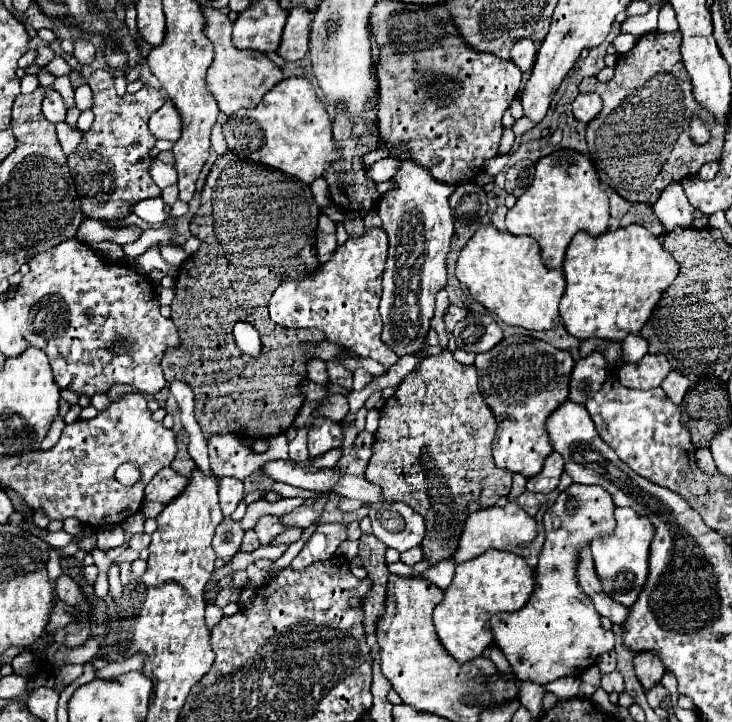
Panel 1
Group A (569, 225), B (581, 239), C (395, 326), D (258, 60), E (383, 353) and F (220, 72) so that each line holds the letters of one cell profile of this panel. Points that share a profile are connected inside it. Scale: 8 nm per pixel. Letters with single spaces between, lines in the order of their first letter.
A
B
C
D F
E

